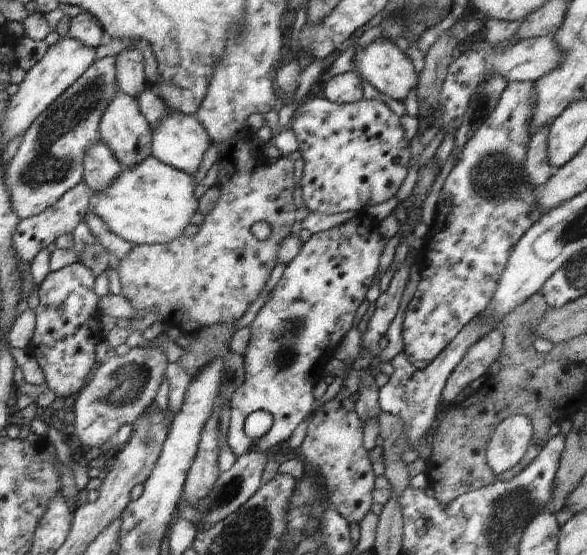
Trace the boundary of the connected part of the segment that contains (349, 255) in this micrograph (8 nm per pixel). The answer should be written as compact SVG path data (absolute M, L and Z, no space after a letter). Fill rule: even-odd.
M359 213L344 224L312 234L300 252L285 266L271 297L250 325L251 335L243 354L244 384L230 397L231 417L226 439L235 457L250 451L266 453L273 445L288 441L291 433L312 412L315 401L313 388L323 379L322 370L367 304L365 294L373 283L381 251L387 243L387 239L379 234L378 226L379 222L371 215ZM257 409L268 411L273 416L273 425L267 435L251 439L245 433L244 421L246 415Z

